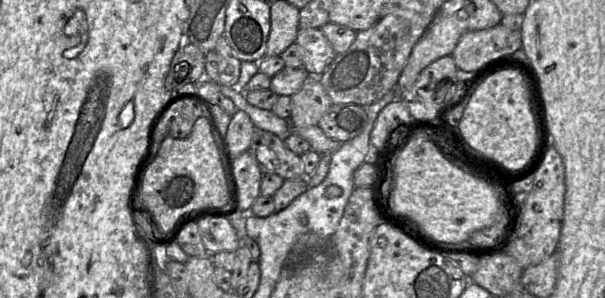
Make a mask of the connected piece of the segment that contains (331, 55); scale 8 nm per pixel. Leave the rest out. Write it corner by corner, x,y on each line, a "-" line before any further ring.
299,29
295,42
303,50
303,67
311,77
319,77
337,55
320,29

